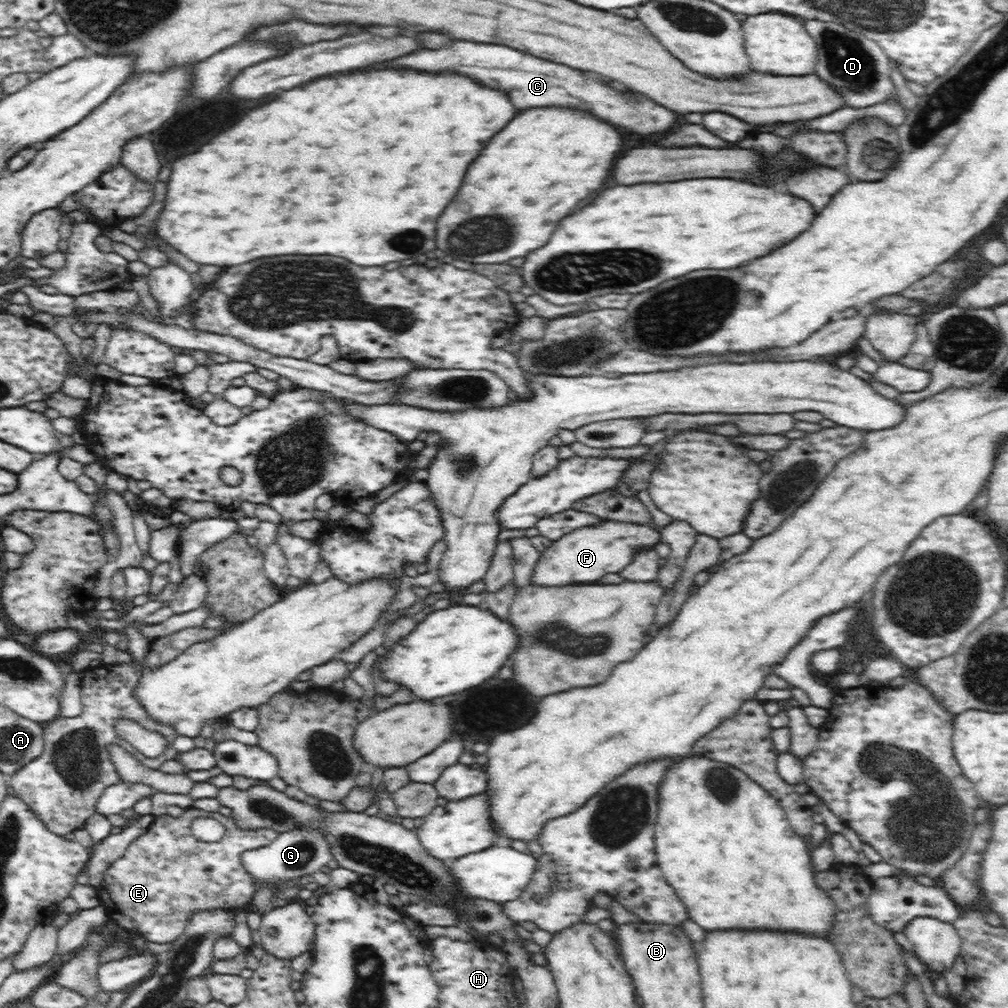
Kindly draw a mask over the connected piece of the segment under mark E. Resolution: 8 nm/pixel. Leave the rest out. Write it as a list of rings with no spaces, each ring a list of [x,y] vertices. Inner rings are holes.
[[[194,807],[184,809],[177,817],[168,814],[155,816],[147,831],[129,842],[124,848],[124,854],[118,859],[109,862],[104,870],[101,885],[97,888],[99,902],[107,910],[109,918],[115,920],[118,925],[142,934],[150,942],[171,943],[184,932],[185,924],[194,911],[213,910],[214,907],[245,907],[249,903],[256,890],[256,882],[245,871],[240,856],[246,851],[252,851],[253,848],[265,847],[274,842],[278,835],[268,828],[238,828],[230,816]],[[200,817],[216,819],[226,827],[226,836],[220,842],[198,840],[192,834],[191,824],[195,818]]]

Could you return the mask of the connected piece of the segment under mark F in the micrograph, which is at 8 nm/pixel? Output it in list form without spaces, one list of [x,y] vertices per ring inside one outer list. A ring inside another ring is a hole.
[[[608,521],[604,525],[580,528],[562,536],[562,539],[552,541],[544,552],[540,552],[540,558],[530,575],[530,585],[553,588],[595,583],[604,575],[619,573],[630,564],[630,560],[634,560],[638,551],[654,548],[658,542],[660,532],[648,525],[632,522]]]

